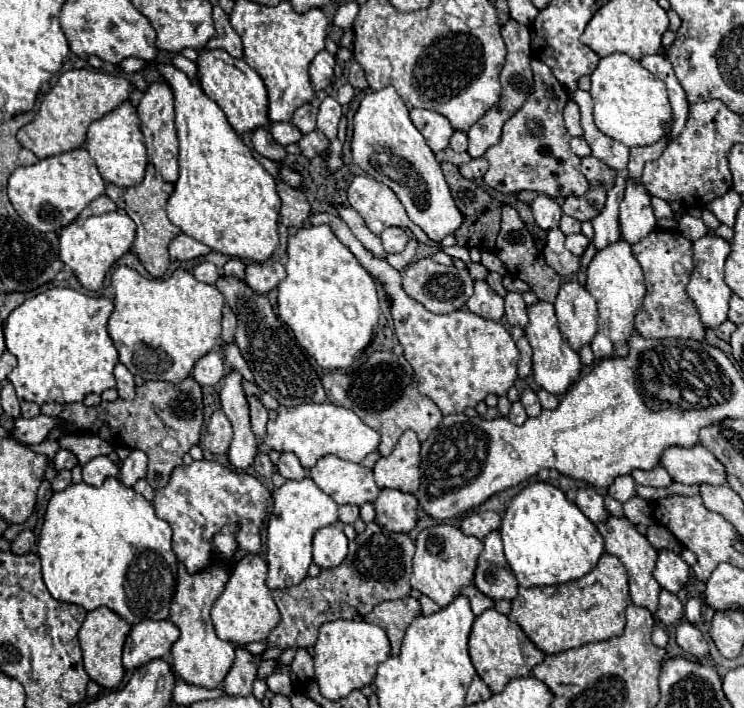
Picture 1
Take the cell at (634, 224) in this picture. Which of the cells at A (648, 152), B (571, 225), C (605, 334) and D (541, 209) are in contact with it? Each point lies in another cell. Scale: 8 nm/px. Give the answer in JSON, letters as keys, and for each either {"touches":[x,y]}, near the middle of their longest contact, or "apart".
{"A":{"touches":[633,181]},"B":"apart","C":{"touches":[626,241]},"D":"apart"}

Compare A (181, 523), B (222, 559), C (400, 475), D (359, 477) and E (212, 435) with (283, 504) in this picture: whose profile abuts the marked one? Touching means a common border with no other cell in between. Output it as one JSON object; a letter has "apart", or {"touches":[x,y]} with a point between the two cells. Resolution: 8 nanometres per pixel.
{"A":{"touches":[271,508]},"B":"apart","C":"apart","D":{"touches":[322,490]},"E":"apart"}

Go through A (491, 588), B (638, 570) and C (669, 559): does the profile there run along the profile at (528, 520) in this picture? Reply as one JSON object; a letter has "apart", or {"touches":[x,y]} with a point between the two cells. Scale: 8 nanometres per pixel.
{"A":{"touches":[506,558]},"B":{"touches":[601,536]},"C":"apart"}

